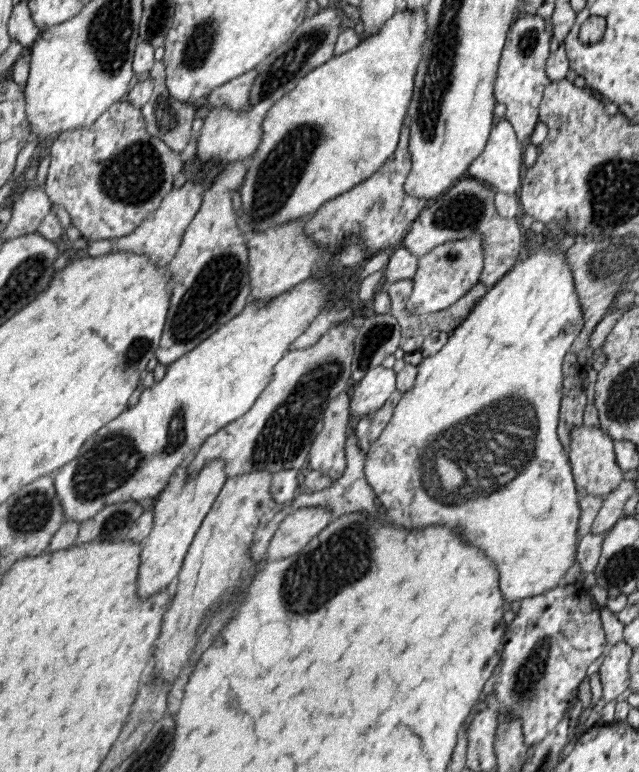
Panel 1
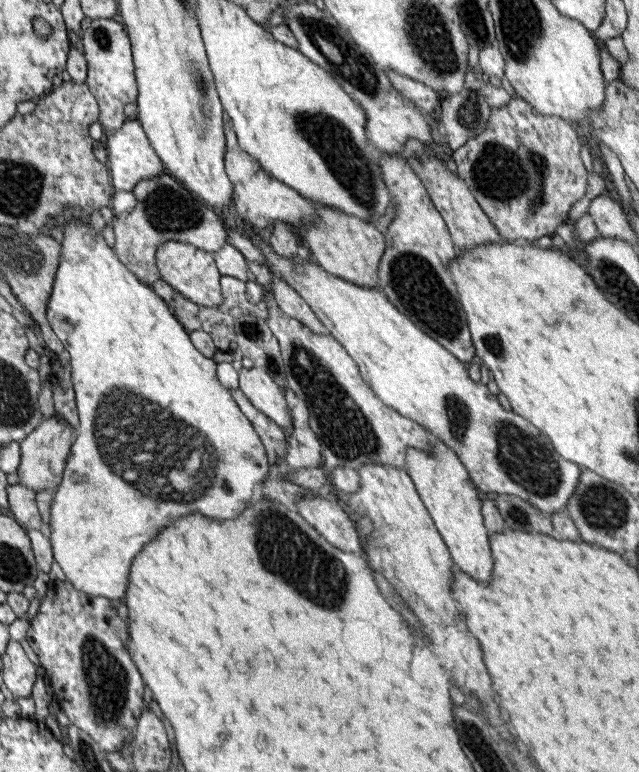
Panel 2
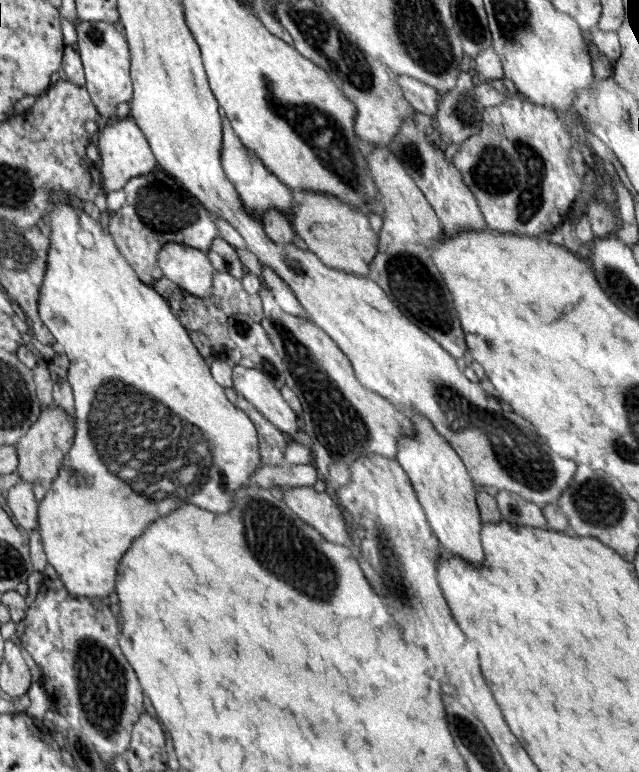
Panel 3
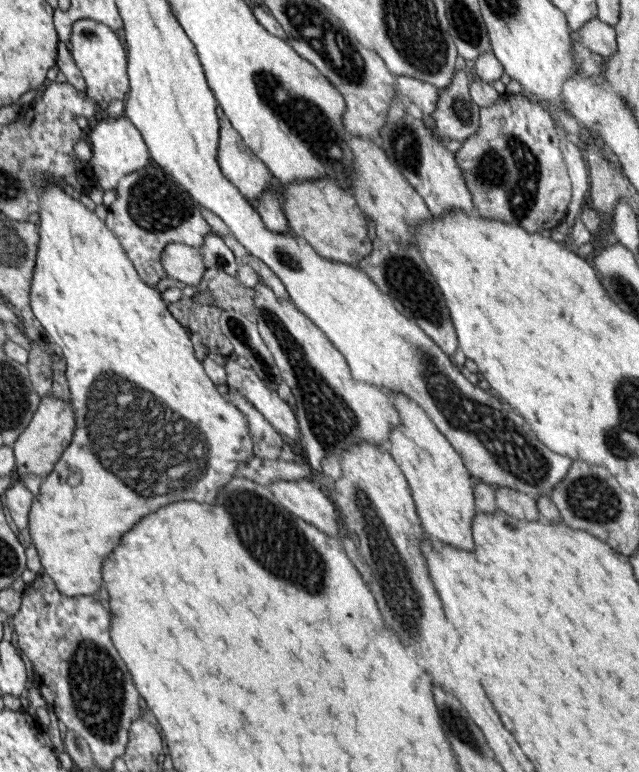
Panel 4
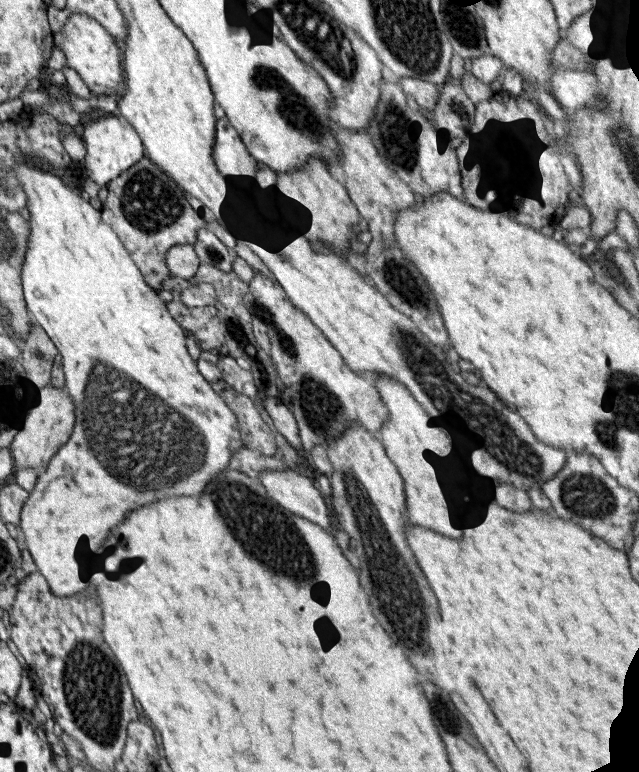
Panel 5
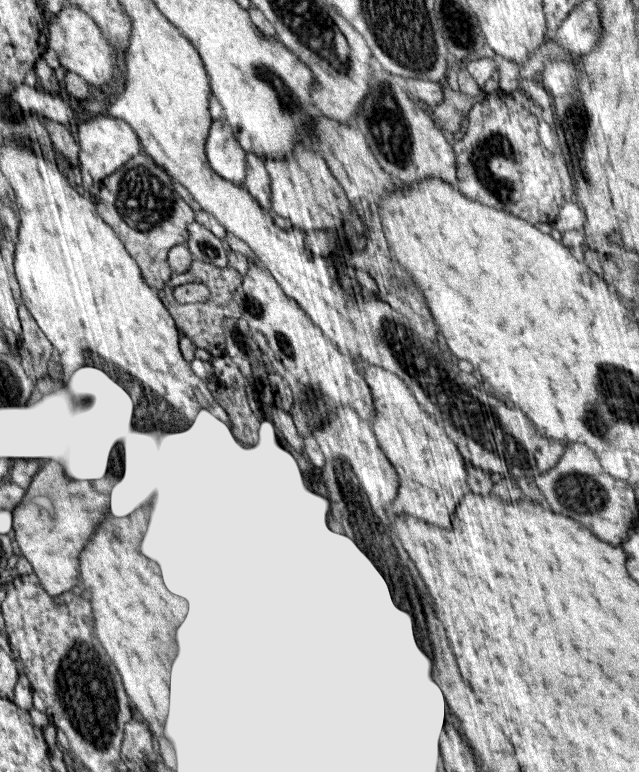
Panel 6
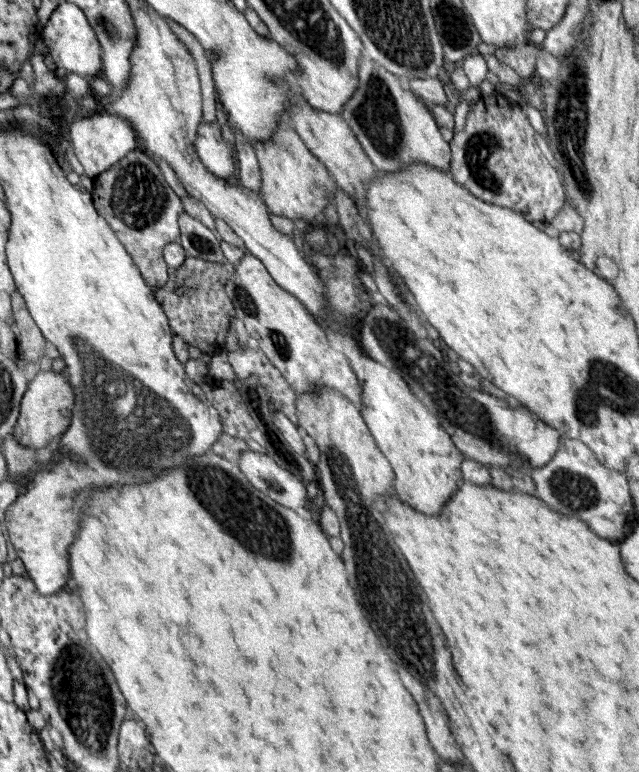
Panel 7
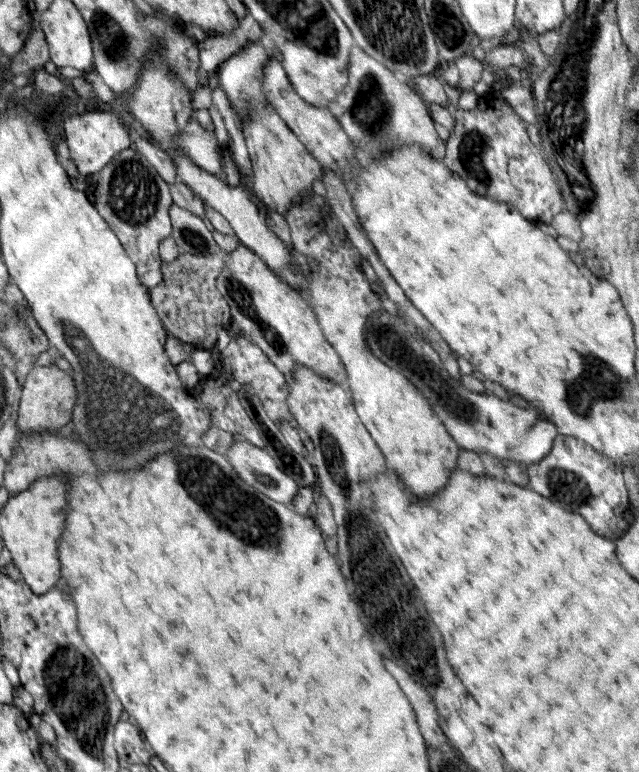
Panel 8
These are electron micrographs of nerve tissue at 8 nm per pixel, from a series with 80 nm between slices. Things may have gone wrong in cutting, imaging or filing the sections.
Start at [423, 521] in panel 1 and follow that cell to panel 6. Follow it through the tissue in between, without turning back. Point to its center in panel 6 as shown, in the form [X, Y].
[143, 423]

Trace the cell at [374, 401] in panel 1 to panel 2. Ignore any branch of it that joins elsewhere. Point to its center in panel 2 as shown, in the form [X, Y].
[258, 388]

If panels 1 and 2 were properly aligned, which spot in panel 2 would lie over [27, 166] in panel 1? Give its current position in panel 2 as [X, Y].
[611, 166]

